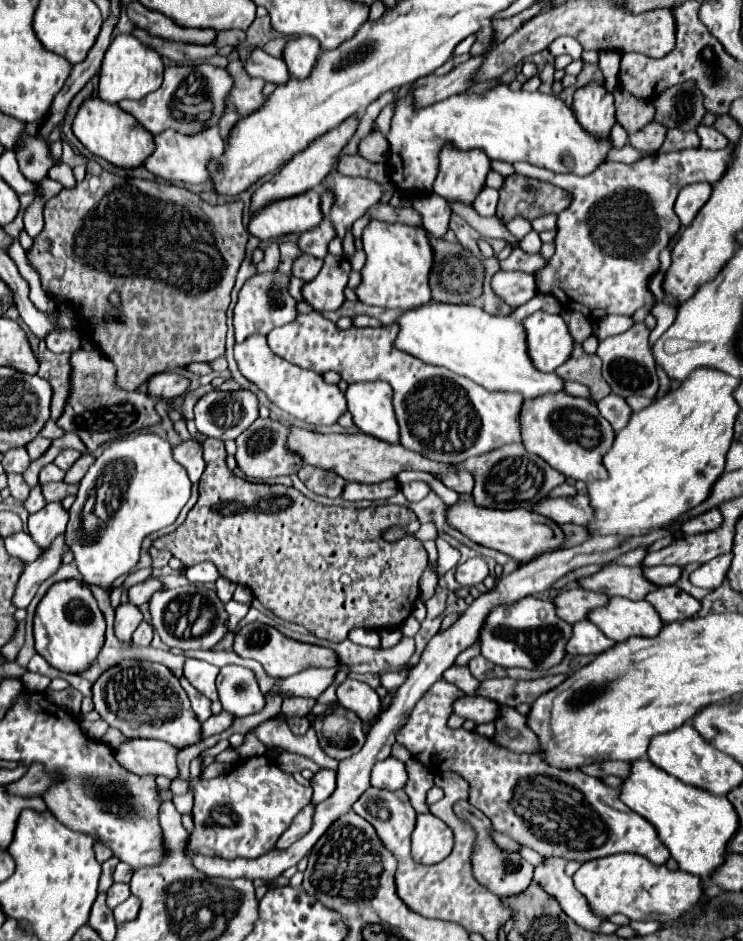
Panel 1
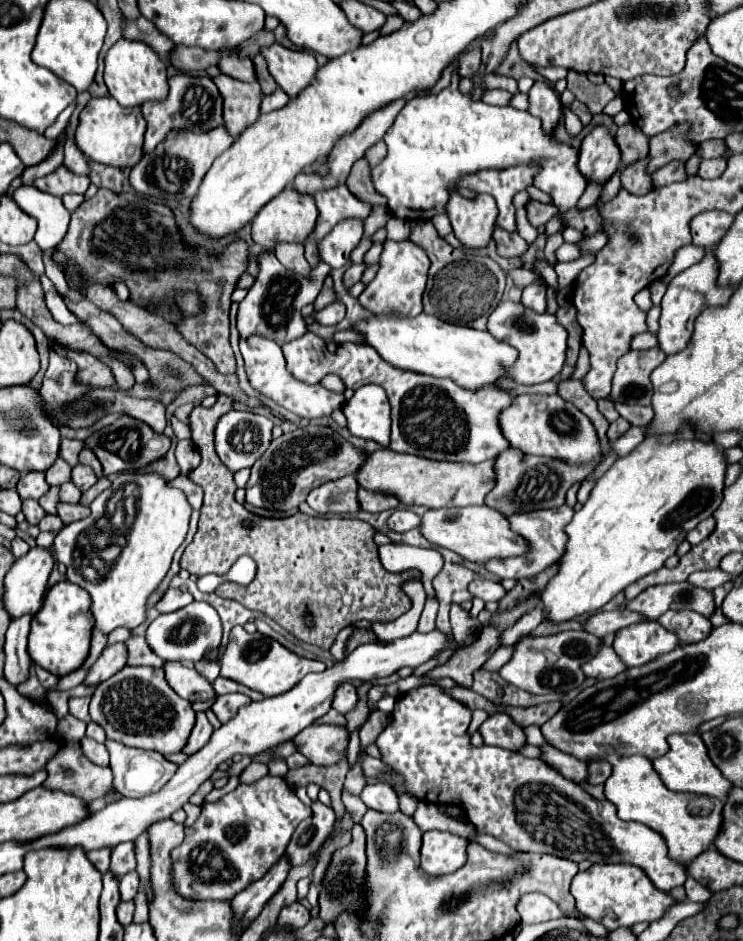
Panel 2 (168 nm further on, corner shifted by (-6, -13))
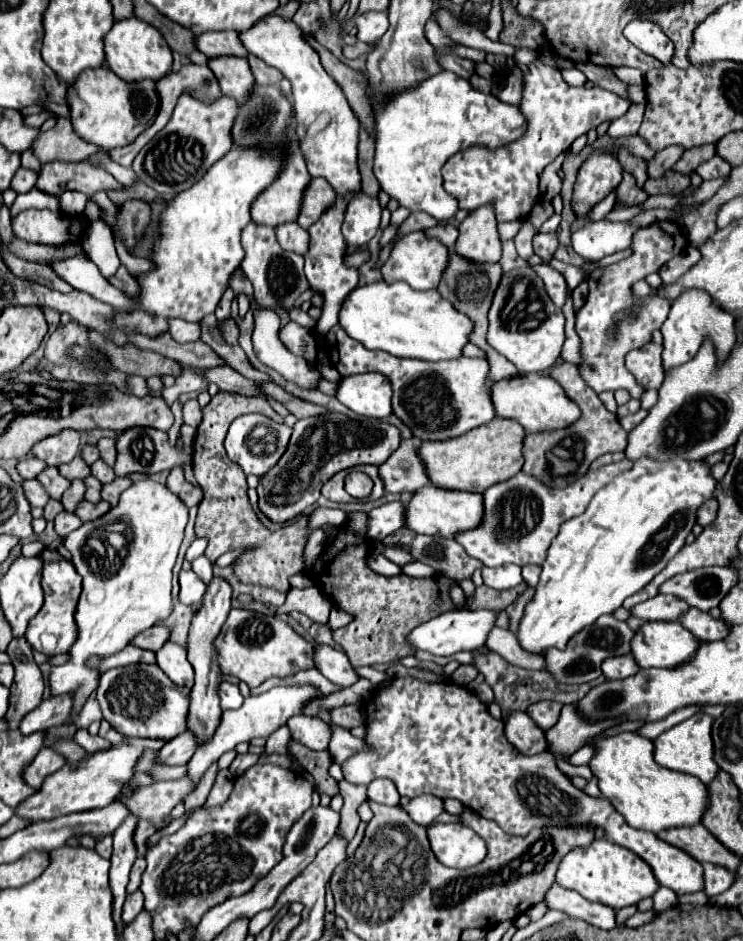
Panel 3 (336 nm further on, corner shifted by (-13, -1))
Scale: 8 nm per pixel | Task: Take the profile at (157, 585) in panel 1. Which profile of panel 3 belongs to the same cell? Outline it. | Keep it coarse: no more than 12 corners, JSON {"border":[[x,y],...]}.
{"border":[[189,569],[179,575],[179,601],[197,607],[205,583]]}

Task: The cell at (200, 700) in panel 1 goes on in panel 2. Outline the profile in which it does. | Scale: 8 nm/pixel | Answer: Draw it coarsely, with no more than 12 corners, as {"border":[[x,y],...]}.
{"border":[[196,713],[196,725],[182,751],[188,755],[208,743],[214,727],[206,713]]}

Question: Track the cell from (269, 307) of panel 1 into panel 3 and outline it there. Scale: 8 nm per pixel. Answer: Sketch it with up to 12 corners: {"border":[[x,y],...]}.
{"border":[[243,229],[241,269],[265,307],[289,307],[309,289],[303,257],[275,229]]}

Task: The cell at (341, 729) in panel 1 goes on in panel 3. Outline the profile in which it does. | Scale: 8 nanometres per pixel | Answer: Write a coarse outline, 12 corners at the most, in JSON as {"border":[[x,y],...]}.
{"border":[[307,715],[287,721],[291,737],[313,751],[329,745],[331,729]]}

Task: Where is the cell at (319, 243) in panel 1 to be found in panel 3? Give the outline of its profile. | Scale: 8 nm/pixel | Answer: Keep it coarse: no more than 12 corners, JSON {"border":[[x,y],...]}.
{"border":[[363,191],[345,211],[343,235],[365,245],[381,223],[377,197]]}

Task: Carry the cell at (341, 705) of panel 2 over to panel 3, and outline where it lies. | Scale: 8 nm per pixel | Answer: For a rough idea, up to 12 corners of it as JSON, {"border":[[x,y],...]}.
{"border":[[313,645],[313,663],[335,685],[359,679],[347,655]]}

